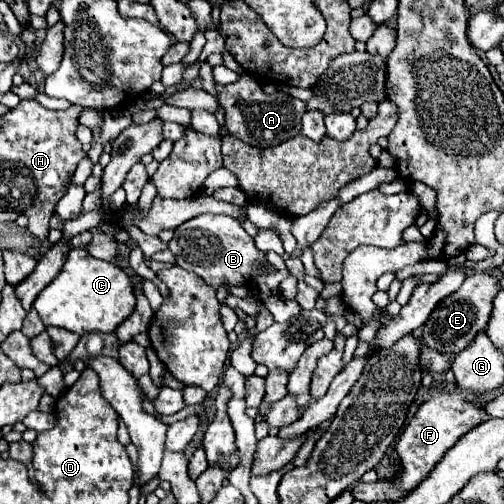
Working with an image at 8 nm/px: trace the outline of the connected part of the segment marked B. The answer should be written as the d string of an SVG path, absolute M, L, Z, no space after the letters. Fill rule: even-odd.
M211 213L193 217L187 223L179 225L175 229L175 237L169 243L169 249L173 251L179 267L197 273L211 287L219 287L221 283L227 283L229 287L243 283L249 285L251 279L259 273L255 269L255 261L265 257L265 253L255 247L253 237L247 235L247 231L237 219L227 215L211 215Z

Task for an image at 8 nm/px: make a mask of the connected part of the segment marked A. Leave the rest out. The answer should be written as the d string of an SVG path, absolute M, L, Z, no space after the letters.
M243 73L239 81L231 85L217 85L217 91L219 103L225 109L227 131L251 147L275 147L301 131L301 115L305 113L305 103L283 91L265 95L251 75Z

